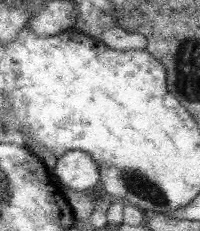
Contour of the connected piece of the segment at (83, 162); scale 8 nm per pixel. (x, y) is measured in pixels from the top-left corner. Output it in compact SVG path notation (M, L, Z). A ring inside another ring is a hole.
M72 149L57 159L52 174L74 191L89 191L99 183L98 165L89 153Z

